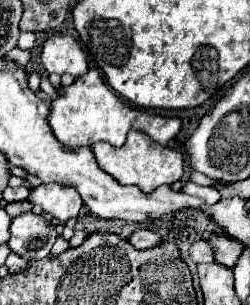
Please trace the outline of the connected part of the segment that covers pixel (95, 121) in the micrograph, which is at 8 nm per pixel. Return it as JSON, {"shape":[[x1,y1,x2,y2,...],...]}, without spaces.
{"shape":[[89,68,89,72,79,76,71,86,59,88,59,98,53,100,51,104,49,124,55,138,73,150,83,146,93,146,97,142,109,142,111,146,119,148,125,144,125,138,131,130,139,130,151,136,161,146,167,146,171,140,177,138,181,130,181,120,177,116,159,116,159,114,149,114,147,110,127,106,127,102,123,102,107,86,103,76,95,68]]}

